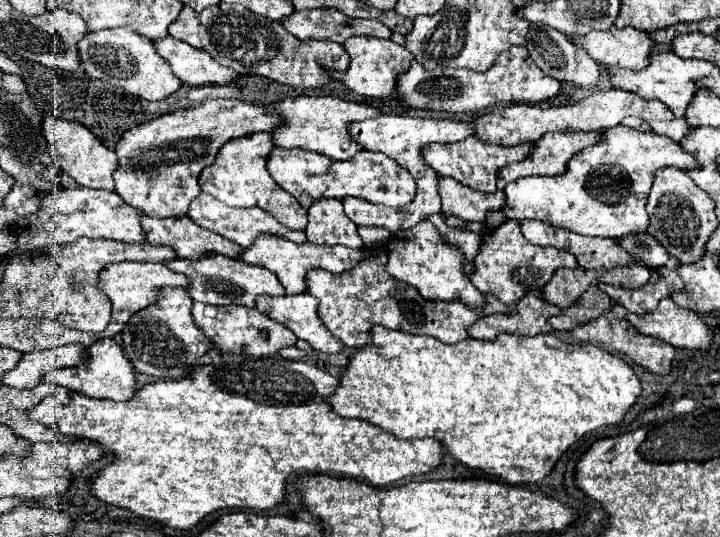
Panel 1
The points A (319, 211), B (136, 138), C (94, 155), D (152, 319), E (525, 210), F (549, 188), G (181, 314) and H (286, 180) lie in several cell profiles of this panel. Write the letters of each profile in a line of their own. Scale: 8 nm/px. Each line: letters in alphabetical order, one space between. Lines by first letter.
A
B
C
D G
E F
H

